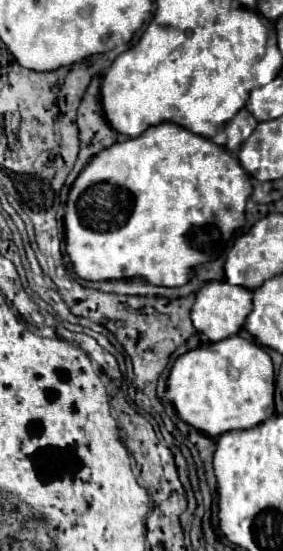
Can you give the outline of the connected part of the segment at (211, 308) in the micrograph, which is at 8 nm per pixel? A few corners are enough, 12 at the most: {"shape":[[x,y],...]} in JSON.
{"shape":[[208,282],[192,306],[206,340],[234,336],[252,312],[252,292]]}

